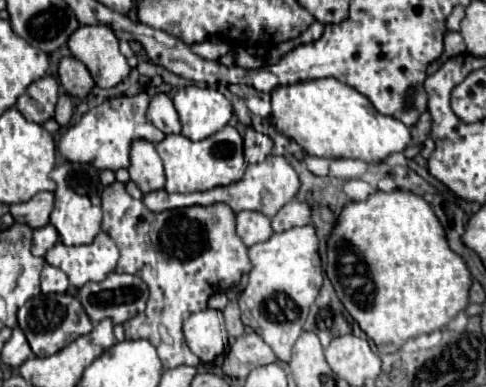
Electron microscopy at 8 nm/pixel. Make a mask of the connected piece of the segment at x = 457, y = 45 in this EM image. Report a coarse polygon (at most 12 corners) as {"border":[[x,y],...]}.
{"border":[[455,34],[445,36],[441,58],[427,68],[433,74],[443,62],[465,52],[463,40]]}

